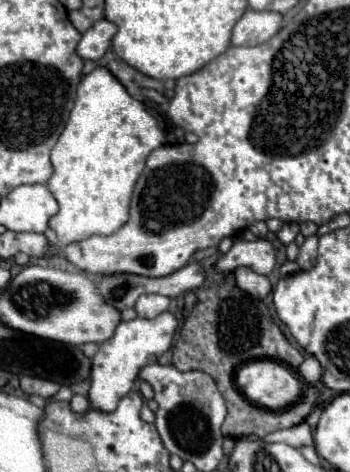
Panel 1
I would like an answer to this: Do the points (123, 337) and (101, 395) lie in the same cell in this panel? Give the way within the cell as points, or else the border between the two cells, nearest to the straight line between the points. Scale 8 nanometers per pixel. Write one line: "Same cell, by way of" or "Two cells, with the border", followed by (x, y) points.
Same cell, by way of (107, 378), (104, 392)

